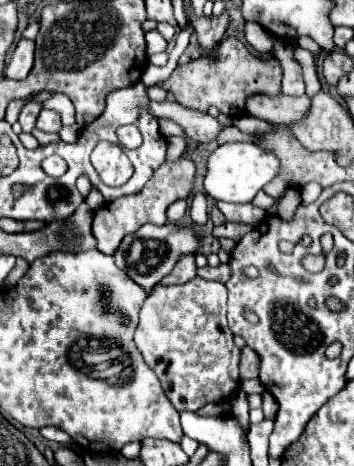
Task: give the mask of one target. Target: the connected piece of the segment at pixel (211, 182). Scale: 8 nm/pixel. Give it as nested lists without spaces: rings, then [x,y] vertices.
[[[223,143],[211,155],[207,163],[205,191],[213,199],[229,203],[249,203],[267,183],[281,173],[279,159],[255,143]]]

